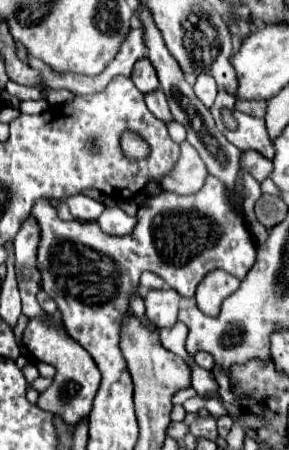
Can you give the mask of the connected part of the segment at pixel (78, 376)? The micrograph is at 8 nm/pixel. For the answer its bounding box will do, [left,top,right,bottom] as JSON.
[23,318,101,424]

